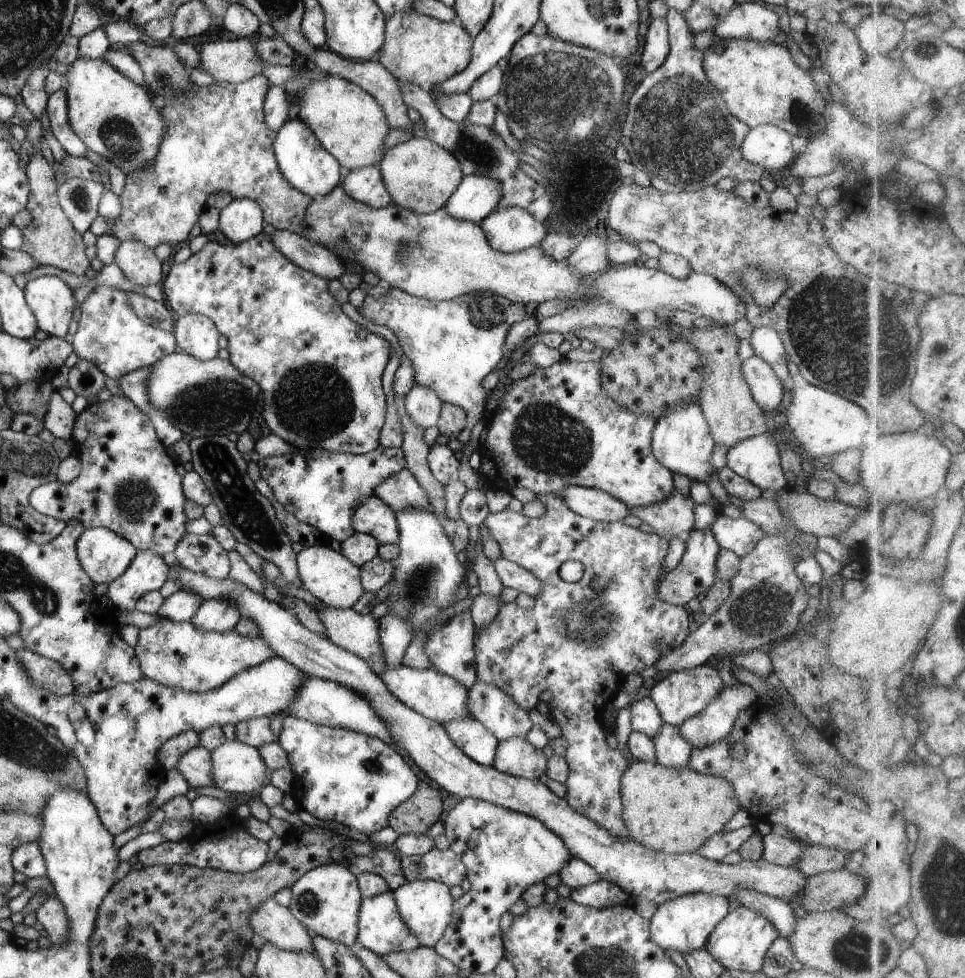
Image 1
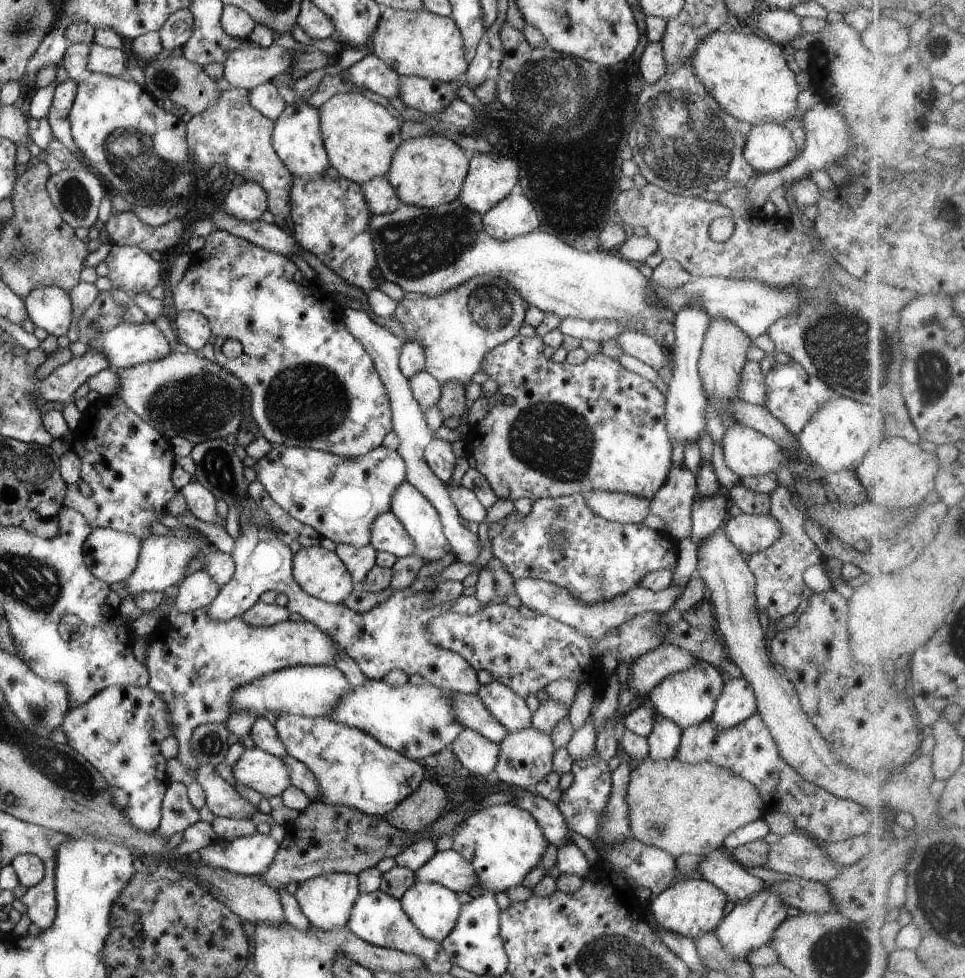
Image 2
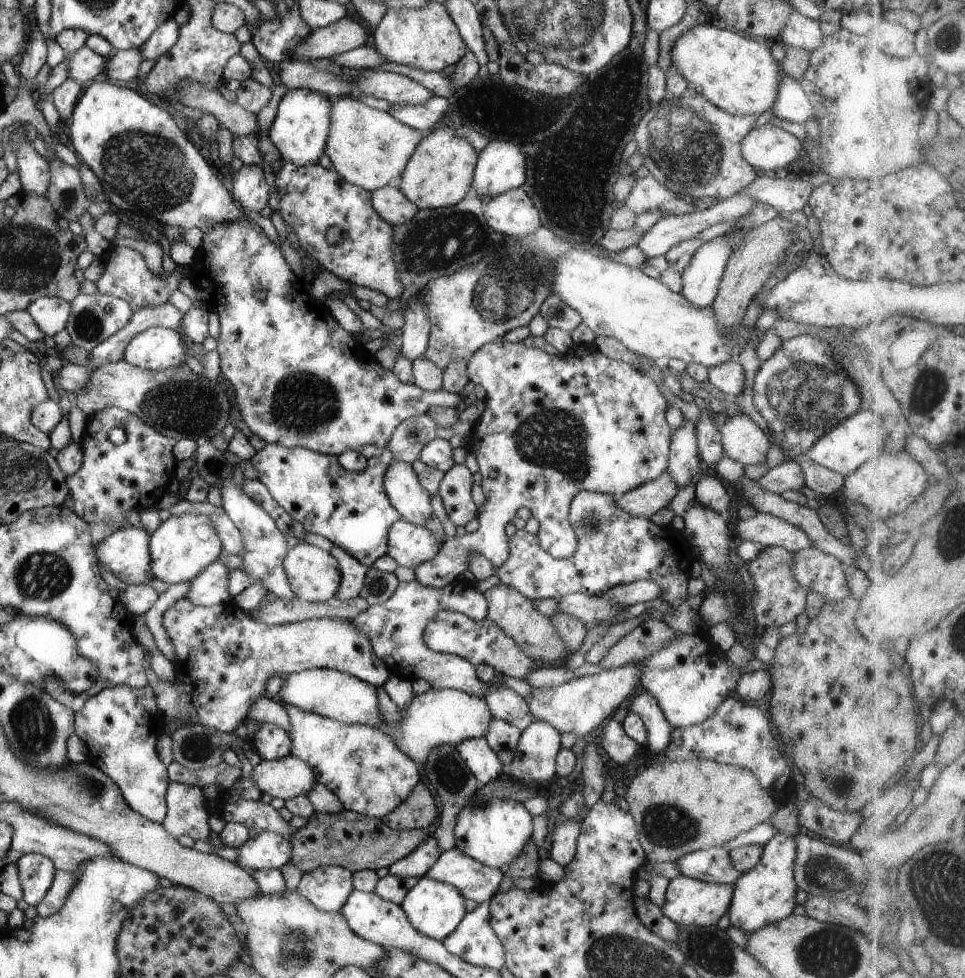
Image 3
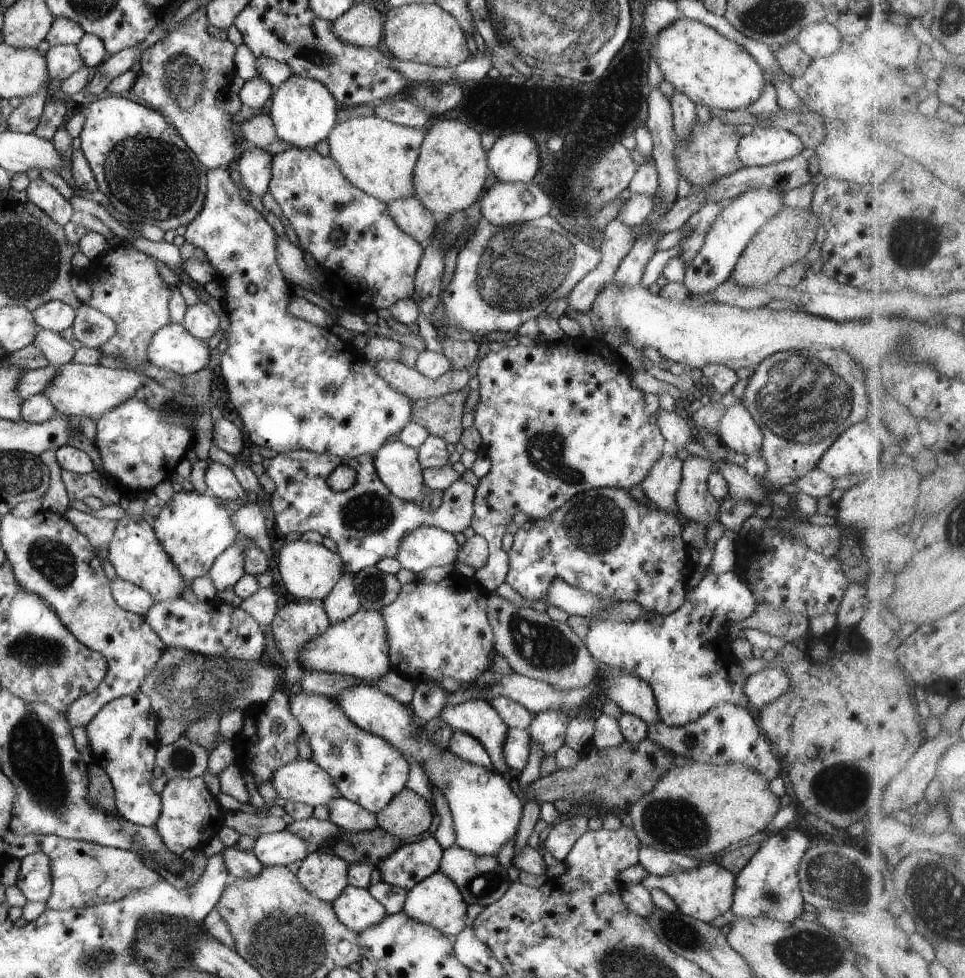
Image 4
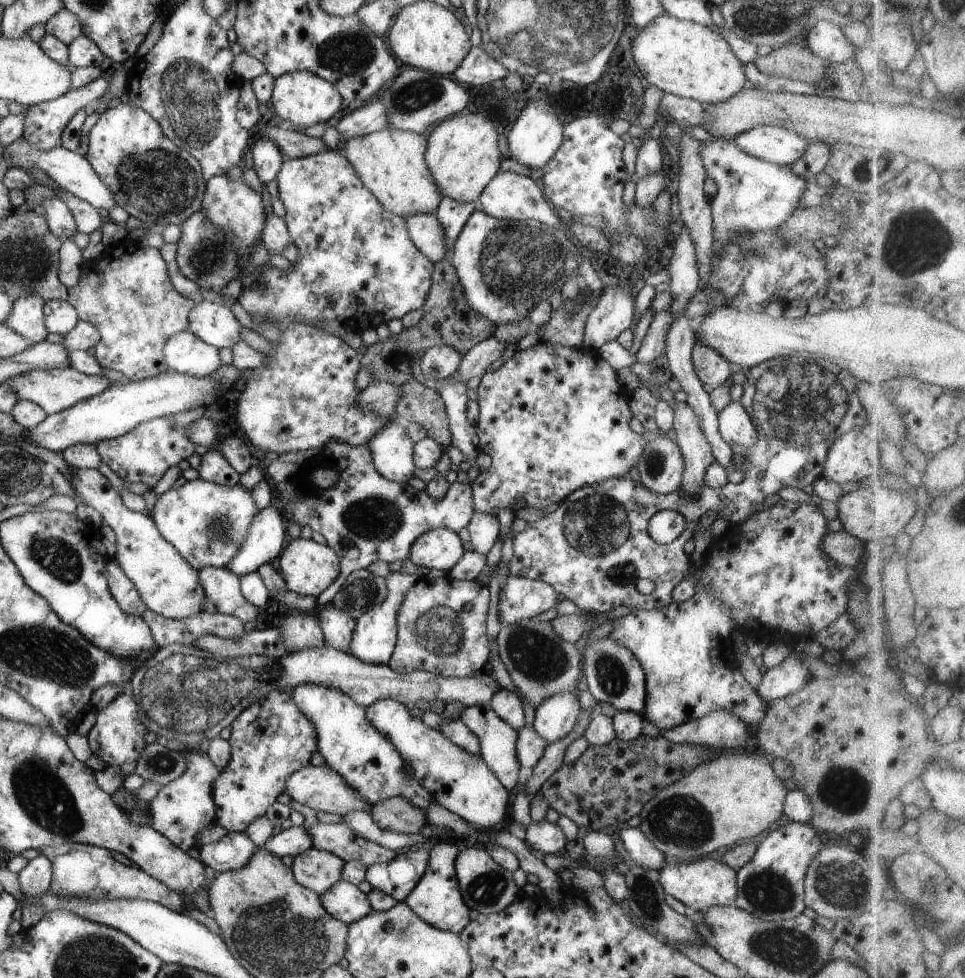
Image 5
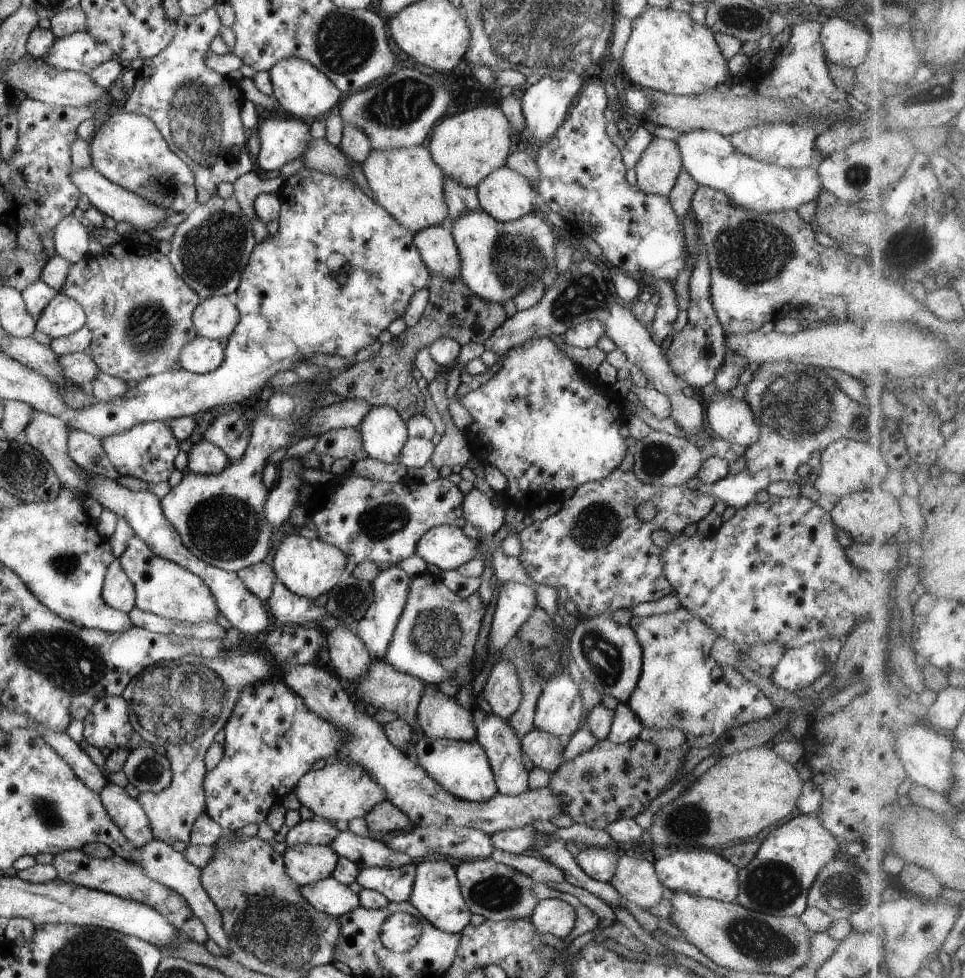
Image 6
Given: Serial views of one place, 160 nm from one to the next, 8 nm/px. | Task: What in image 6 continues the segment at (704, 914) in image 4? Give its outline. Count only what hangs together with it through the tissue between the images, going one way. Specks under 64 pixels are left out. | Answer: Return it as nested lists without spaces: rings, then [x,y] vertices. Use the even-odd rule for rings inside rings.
[[[694,849],[693,851],[675,851],[662,853],[652,859],[656,874],[666,891],[686,891],[707,899],[716,899],[723,903],[734,903],[739,893],[739,868],[720,856],[715,850]]]

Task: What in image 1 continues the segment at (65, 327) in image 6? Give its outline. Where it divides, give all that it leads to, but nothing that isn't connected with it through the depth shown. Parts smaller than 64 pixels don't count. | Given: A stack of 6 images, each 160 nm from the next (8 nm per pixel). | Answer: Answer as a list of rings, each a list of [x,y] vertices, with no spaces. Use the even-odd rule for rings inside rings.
[[[55,275],[39,277],[27,282],[23,292],[40,330],[60,338],[70,332],[68,326],[77,306],[72,289],[64,280]]]

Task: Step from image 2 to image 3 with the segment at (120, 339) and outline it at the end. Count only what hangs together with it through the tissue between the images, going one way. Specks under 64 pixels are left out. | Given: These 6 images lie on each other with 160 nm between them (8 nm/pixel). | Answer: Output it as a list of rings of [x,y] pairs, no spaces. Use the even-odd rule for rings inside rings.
[[[150,327],[132,339],[123,354],[128,364],[153,371],[186,366],[184,336],[178,330]]]

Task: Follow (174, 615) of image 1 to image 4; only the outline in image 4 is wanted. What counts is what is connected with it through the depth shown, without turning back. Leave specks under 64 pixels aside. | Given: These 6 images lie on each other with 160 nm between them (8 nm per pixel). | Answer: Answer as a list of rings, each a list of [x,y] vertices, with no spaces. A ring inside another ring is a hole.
[[[236,541],[212,563],[208,574],[217,592],[233,587],[245,575],[245,550],[250,546]]]

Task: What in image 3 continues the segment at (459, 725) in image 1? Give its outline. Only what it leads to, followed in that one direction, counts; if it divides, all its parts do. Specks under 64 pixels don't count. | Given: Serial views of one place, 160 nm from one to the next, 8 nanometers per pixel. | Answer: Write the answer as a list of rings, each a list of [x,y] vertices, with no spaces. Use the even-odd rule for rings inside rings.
[[[484,737],[464,739],[456,748],[480,786],[491,783],[504,774],[503,764]]]

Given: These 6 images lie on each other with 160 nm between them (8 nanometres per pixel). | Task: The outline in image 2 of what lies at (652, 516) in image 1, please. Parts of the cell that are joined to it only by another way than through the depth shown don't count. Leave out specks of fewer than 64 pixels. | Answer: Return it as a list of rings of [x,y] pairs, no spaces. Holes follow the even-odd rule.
[[[672,465],[666,482],[651,500],[651,513],[664,520],[664,532],[682,541],[691,536],[691,502],[697,493],[697,476],[686,465]]]

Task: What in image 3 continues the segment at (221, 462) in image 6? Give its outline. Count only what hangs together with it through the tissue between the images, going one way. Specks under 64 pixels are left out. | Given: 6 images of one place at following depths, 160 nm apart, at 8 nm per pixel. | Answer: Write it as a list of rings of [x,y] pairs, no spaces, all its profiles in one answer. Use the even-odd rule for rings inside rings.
[[[226,479],[219,489],[223,509],[242,533],[243,547],[240,556],[245,562],[247,575],[251,576],[253,584],[260,584],[268,593],[274,593],[277,597],[286,600],[296,597],[283,567],[289,549],[288,541],[278,530],[272,517],[257,502],[254,502],[234,479]]]

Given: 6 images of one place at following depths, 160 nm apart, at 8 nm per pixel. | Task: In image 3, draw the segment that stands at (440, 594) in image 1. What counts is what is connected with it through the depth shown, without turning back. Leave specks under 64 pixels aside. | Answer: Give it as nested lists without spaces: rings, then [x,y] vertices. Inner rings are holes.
[[[392,459],[382,486],[402,520],[425,526],[428,519],[434,518],[431,494],[420,484],[411,463]]]

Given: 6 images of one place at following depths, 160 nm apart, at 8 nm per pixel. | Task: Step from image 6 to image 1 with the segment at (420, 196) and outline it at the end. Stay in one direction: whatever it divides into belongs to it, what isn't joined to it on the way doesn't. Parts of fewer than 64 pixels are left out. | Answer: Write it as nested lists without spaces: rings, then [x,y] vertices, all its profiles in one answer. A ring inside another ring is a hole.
[[[320,72],[321,78],[318,81],[314,81],[305,87],[299,86],[299,105],[300,110],[298,113],[298,118],[302,119],[311,129],[312,132],[316,135],[316,138],[321,142],[321,145],[324,147],[324,150],[327,150],[339,163],[345,172],[351,170],[361,169],[364,167],[369,167],[370,165],[378,165],[384,156],[385,142],[387,136],[389,135],[391,126],[388,124],[387,118],[385,117],[383,108],[380,106],[379,102],[373,97],[370,96],[365,90],[362,90],[360,86],[350,82],[348,79],[343,79],[337,76],[328,75],[326,73]]]

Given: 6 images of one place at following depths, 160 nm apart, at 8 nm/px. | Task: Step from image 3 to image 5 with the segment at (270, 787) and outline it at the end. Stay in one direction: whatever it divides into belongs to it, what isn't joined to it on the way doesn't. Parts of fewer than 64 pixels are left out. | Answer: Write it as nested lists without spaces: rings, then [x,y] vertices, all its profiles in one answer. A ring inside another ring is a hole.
[[[311,764],[304,768],[293,772],[286,779],[285,792],[291,796],[292,800],[309,806],[316,812],[328,812],[328,814],[338,814],[343,818],[351,812],[362,811],[370,812],[372,808],[371,802],[364,798],[357,790],[354,790],[345,780],[340,776],[339,772],[332,770],[328,765],[321,765],[319,767]]]

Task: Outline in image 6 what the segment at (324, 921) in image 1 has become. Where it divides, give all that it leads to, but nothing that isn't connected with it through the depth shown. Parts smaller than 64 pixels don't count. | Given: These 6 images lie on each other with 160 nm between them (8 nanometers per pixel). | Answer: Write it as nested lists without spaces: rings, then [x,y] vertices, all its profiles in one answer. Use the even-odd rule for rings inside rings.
[[[309,844],[287,846],[282,856],[286,874],[299,886],[330,877],[339,859],[332,847]]]

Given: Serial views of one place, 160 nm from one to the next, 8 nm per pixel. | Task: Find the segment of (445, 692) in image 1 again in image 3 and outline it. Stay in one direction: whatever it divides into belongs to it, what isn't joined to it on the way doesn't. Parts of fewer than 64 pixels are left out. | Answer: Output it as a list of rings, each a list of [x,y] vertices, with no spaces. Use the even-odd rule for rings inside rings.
[[[494,718],[484,736],[504,767],[507,767],[514,759],[520,737],[519,728],[502,719]]]

